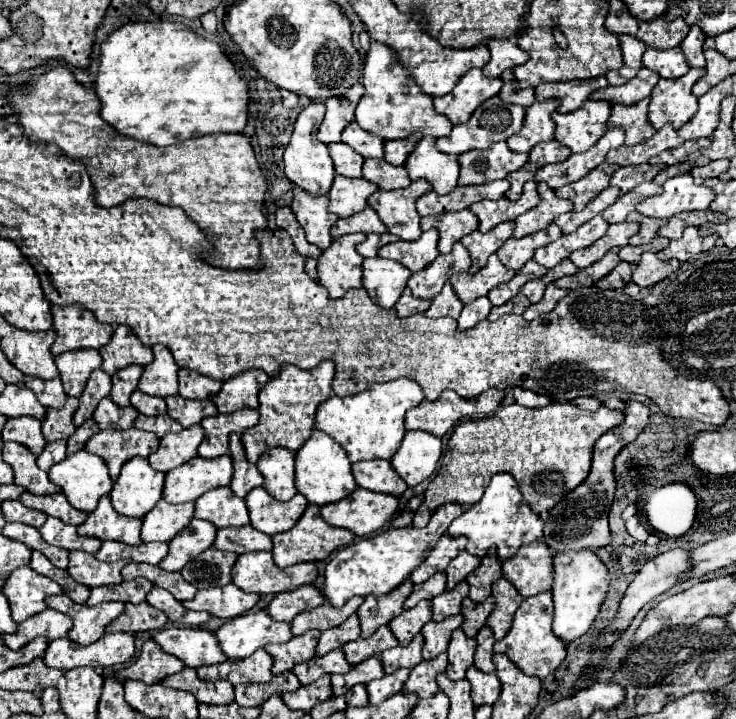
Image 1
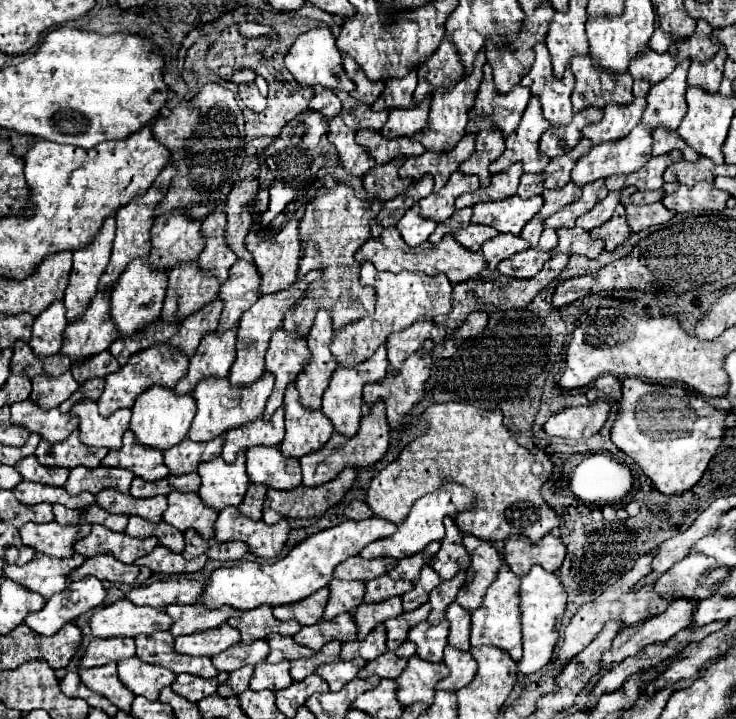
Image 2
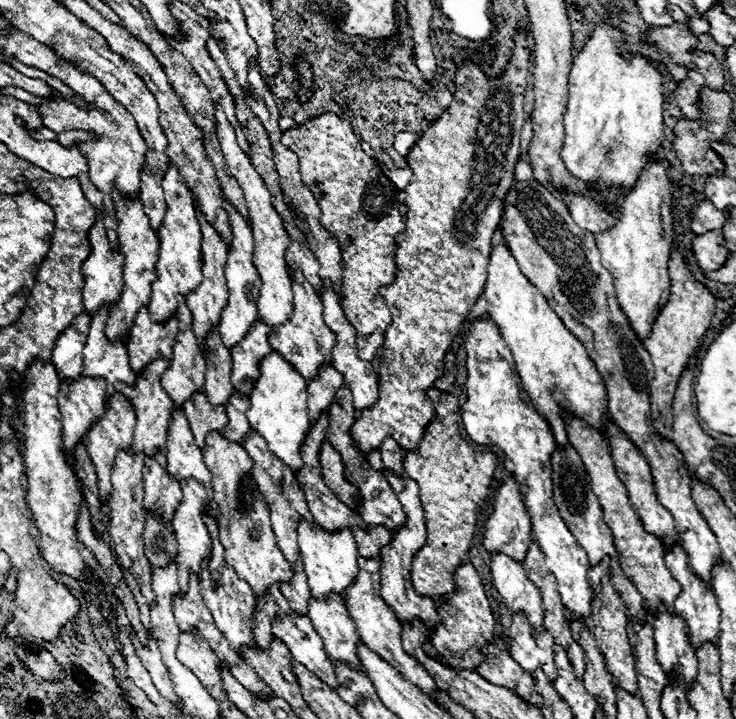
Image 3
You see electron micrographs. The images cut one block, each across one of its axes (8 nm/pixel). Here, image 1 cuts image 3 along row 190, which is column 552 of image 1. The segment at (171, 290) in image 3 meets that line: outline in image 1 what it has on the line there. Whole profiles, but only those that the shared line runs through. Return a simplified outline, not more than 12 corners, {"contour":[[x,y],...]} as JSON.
{"contour":[[612,128],[590,150],[542,166],[534,180],[552,190],[584,178],[624,144]]}

